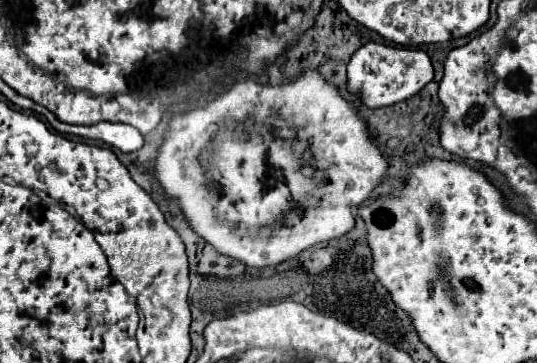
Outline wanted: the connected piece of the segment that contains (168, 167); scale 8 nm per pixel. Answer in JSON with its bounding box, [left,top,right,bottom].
[156,71,388,267]

